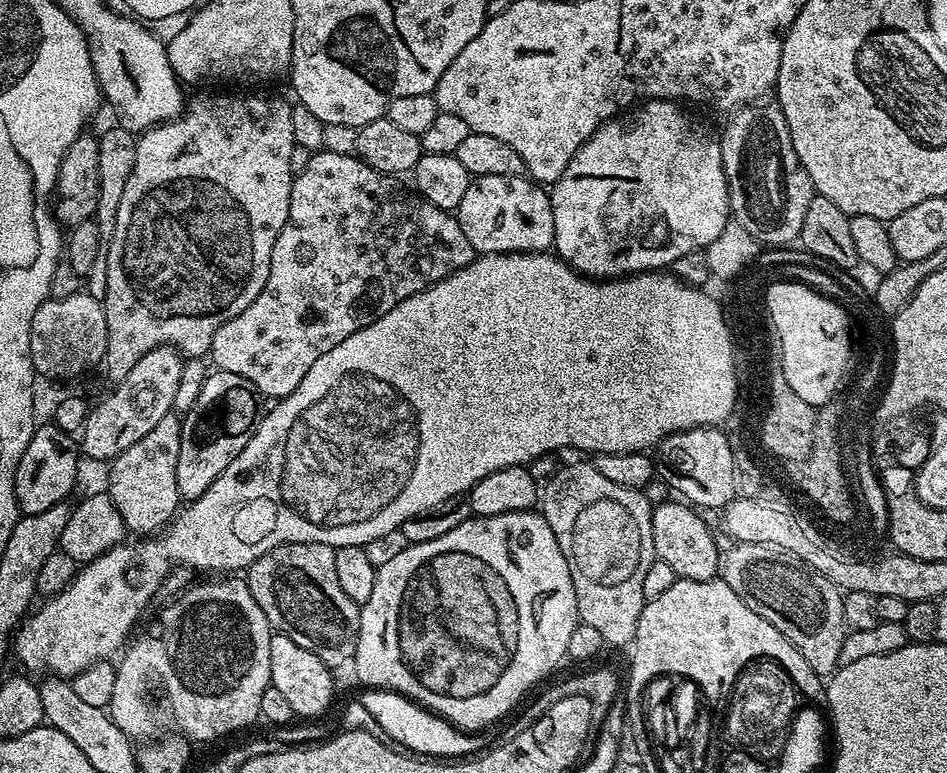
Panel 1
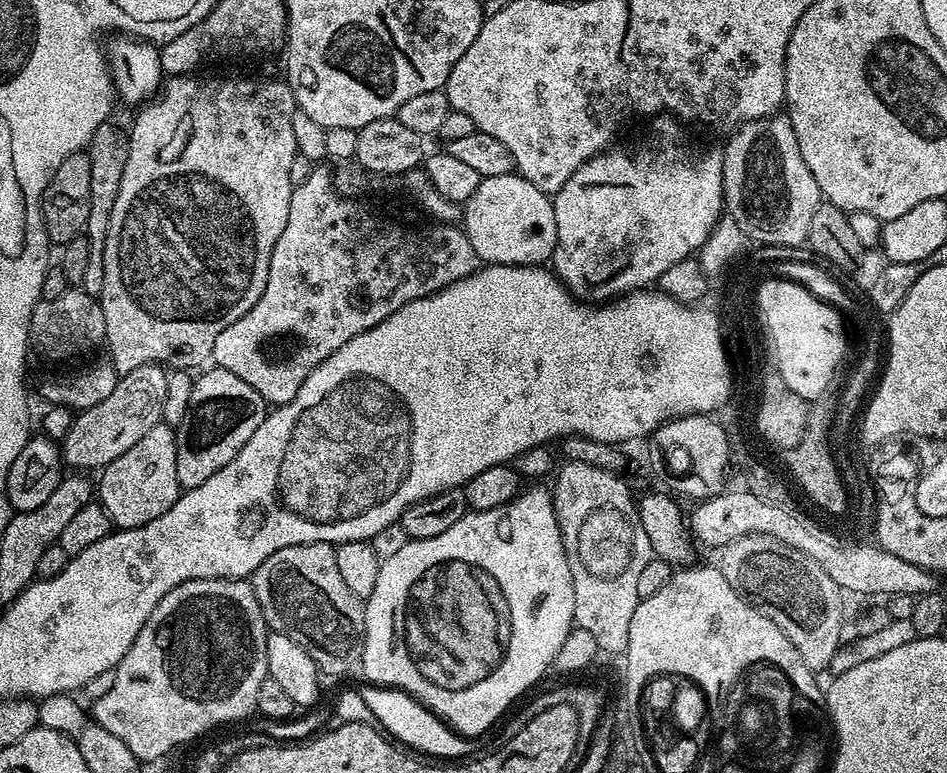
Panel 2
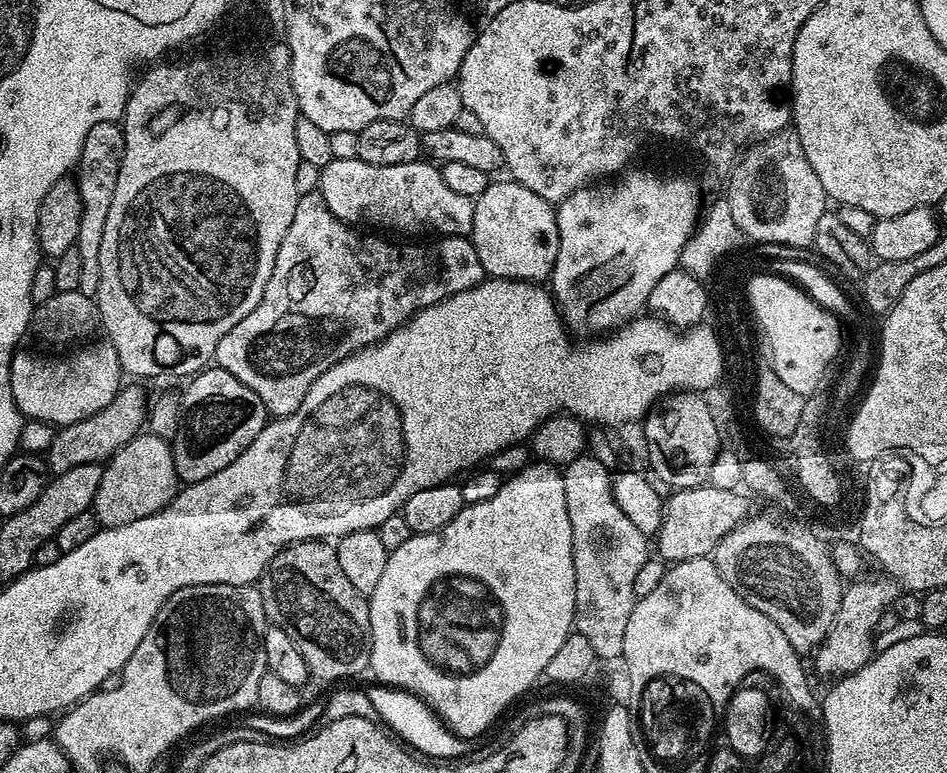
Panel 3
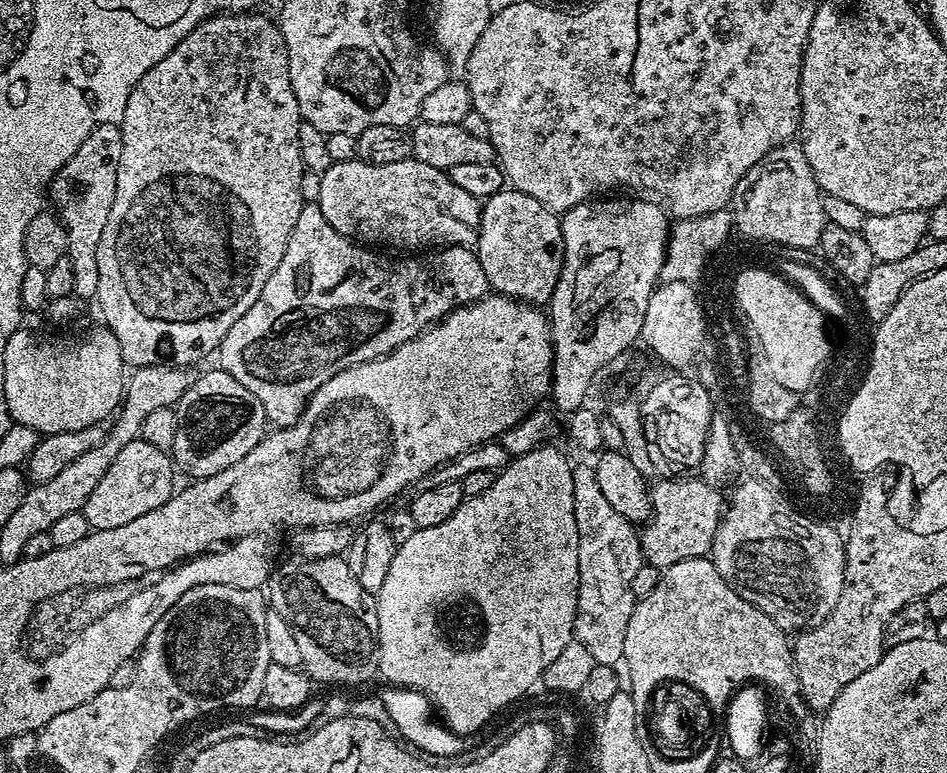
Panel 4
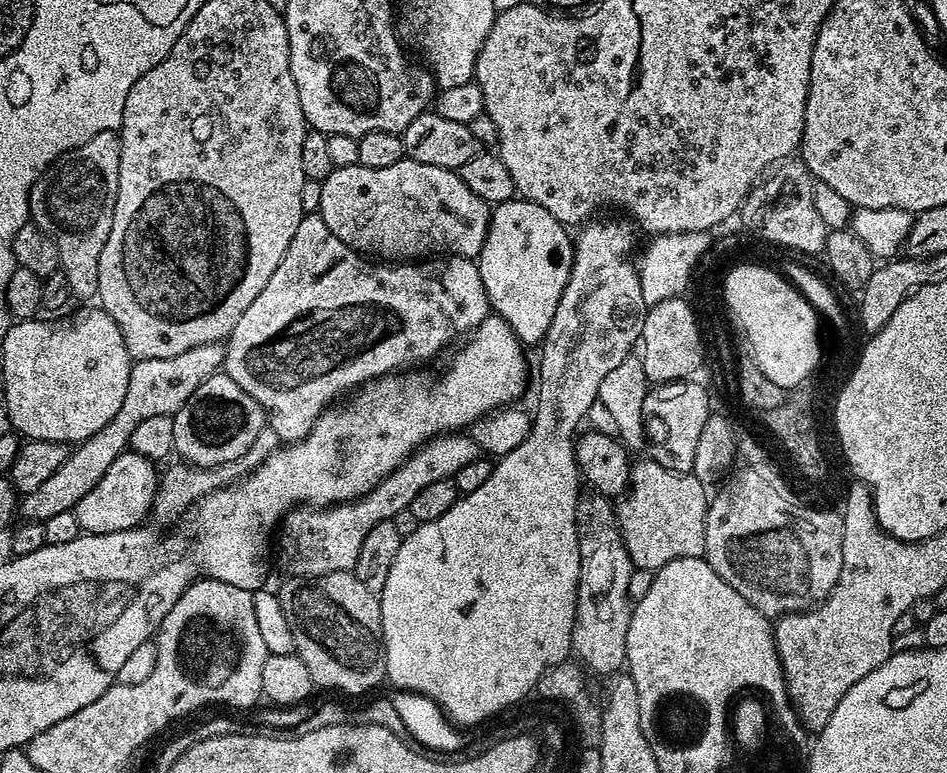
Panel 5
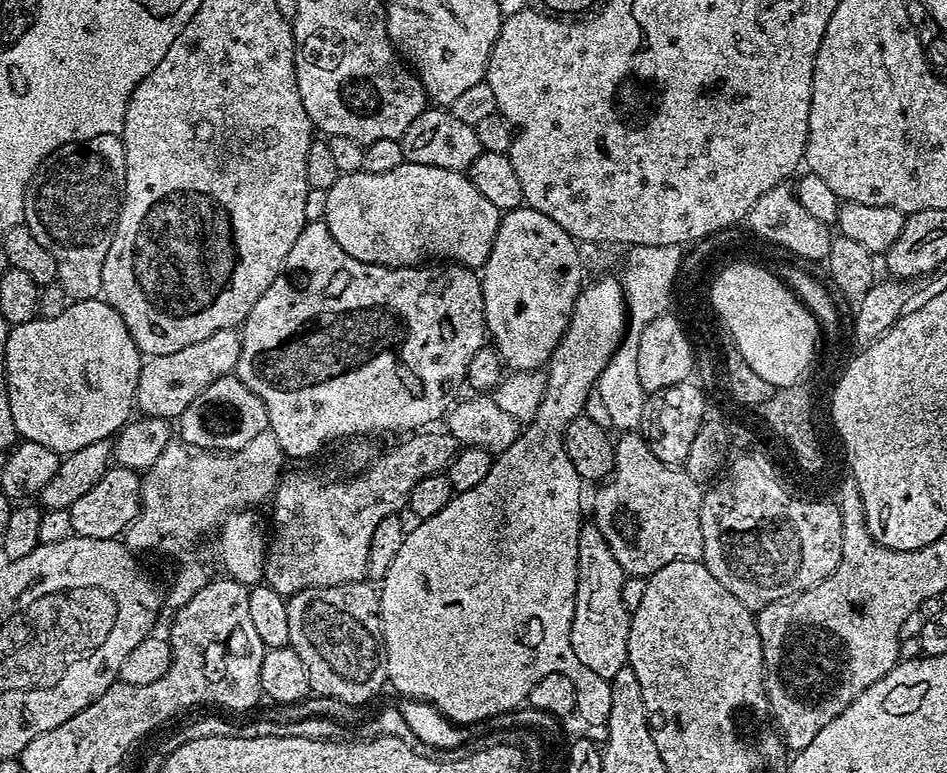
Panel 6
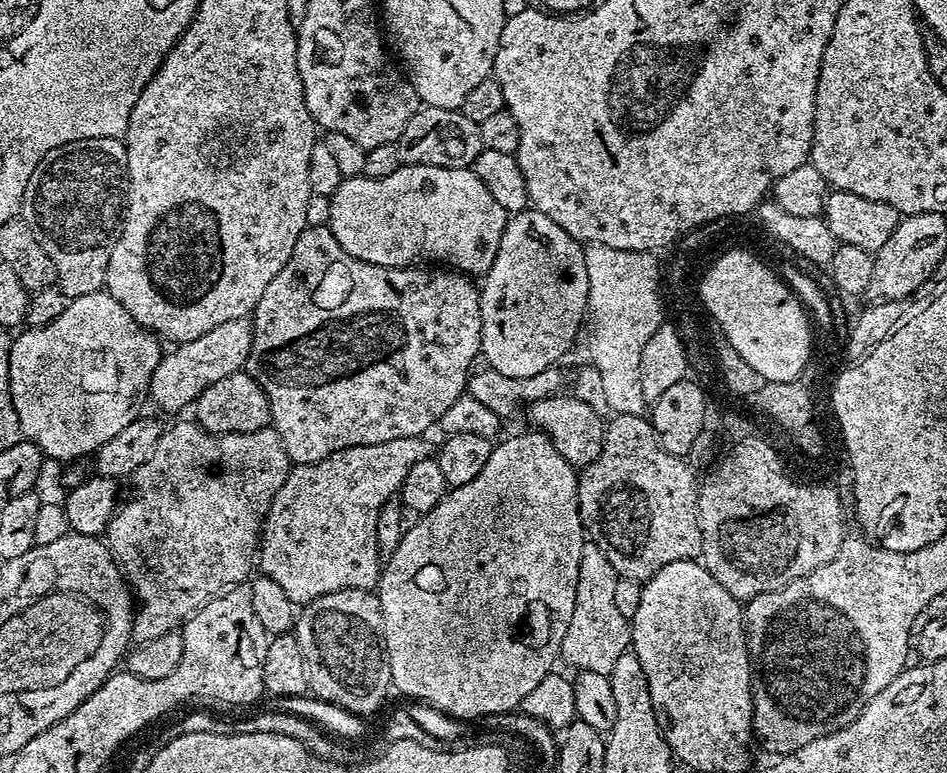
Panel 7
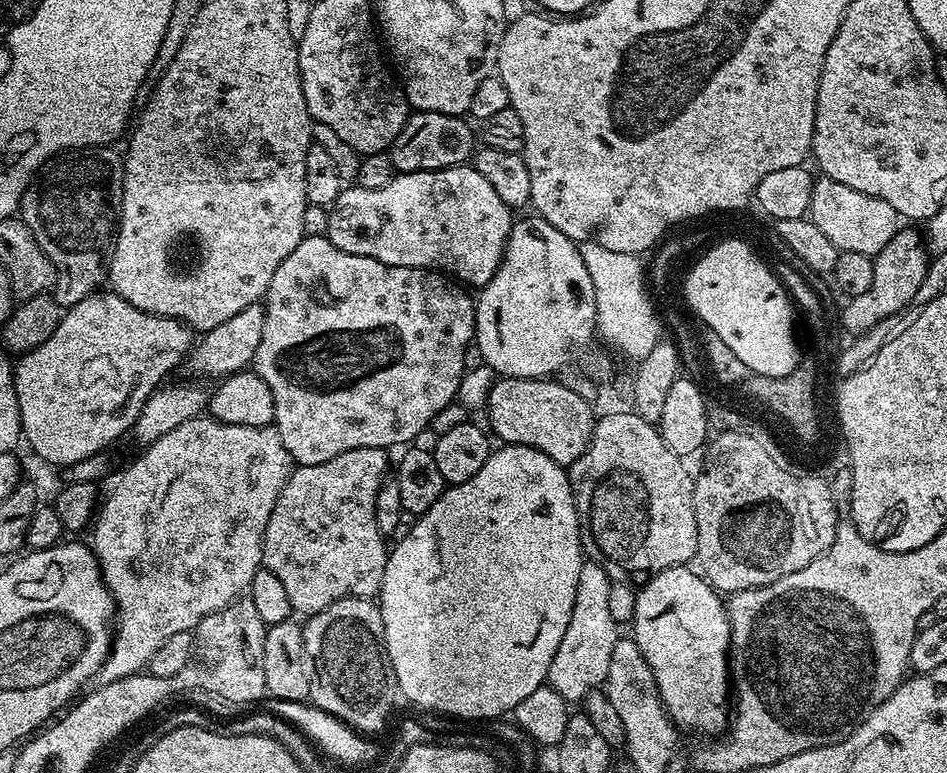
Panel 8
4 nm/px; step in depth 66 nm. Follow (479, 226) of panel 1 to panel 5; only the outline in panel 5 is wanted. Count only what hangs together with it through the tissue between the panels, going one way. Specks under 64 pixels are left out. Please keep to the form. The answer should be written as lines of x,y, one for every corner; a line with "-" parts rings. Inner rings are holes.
523,198
491,209
486,242
478,257
482,286
486,286
491,311
510,325
525,346
543,341
554,322
566,282
570,282
574,240
568,232
550,210

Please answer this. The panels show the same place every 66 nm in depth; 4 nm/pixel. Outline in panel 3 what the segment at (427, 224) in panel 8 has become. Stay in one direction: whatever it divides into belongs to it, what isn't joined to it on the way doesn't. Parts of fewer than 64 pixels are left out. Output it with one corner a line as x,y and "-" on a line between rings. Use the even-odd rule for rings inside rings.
342,158
341,160
332,160
327,166
320,169
320,184
318,189
321,198
326,202
330,214
334,218
341,220
343,224
349,226
361,226
360,224
373,224
376,228
393,228
396,232
436,232
437,237
441,236
468,236
474,226
474,200
473,197
466,194
458,194
455,190
450,190
446,182
442,179
439,167
427,159
421,158
414,162
402,162
402,166
374,166
370,162
362,162
356,158

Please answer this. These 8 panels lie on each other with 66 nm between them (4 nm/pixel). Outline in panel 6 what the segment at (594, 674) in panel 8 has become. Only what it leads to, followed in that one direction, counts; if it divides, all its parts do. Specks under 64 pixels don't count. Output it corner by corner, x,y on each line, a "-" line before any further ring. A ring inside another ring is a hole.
588,522
581,527
578,554
576,613
568,630
570,651
578,654
578,662
582,662
582,666
612,680
614,674
618,674
618,670
625,668
628,662
628,635
632,621
622,602
626,573
618,566
614,554
610,554
608,543
595,523

